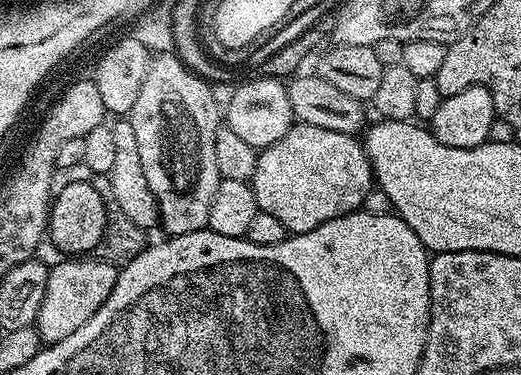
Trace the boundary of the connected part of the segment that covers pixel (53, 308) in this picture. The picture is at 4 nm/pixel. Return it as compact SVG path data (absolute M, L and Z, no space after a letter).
M62 258L50 268L48 290L40 302L36 327L43 345L55 344L73 334L104 306L118 281L119 269L113 263L95 258Z

